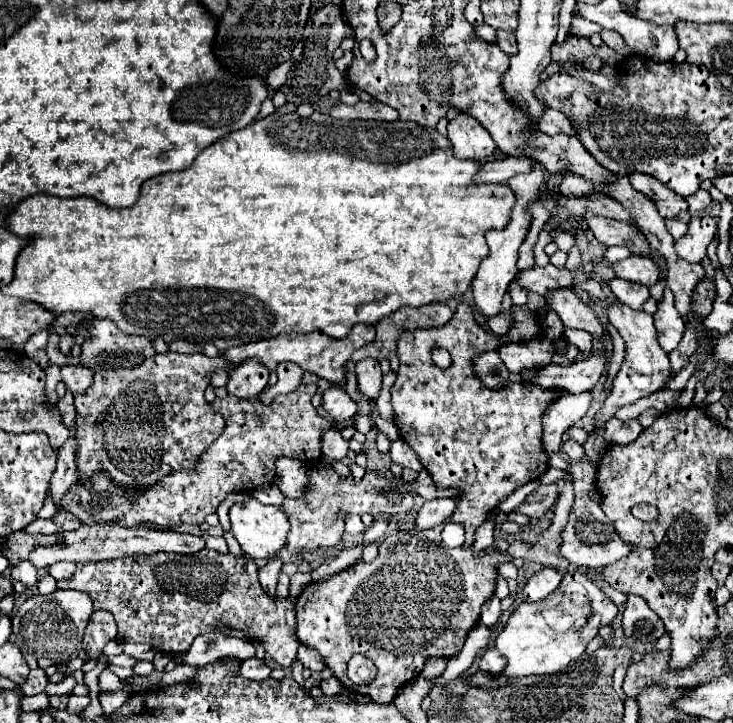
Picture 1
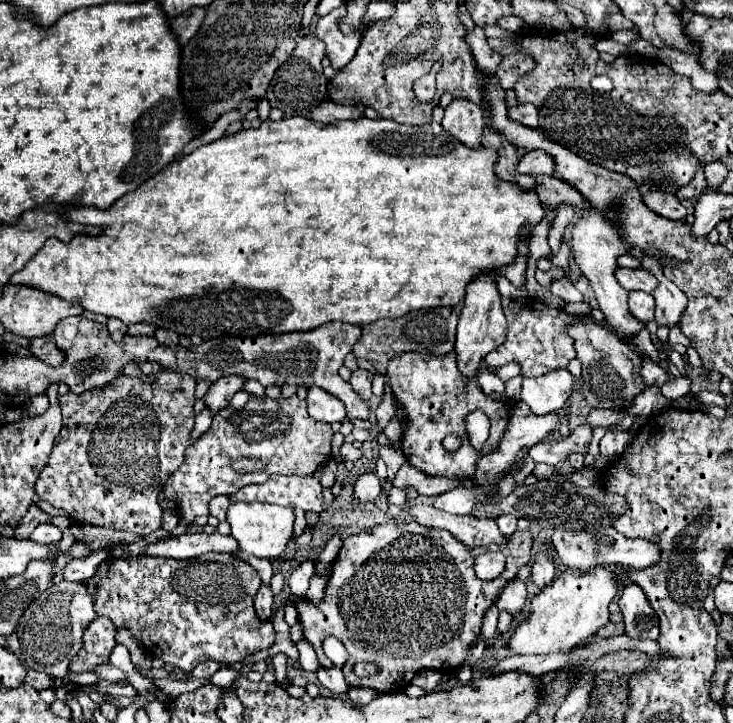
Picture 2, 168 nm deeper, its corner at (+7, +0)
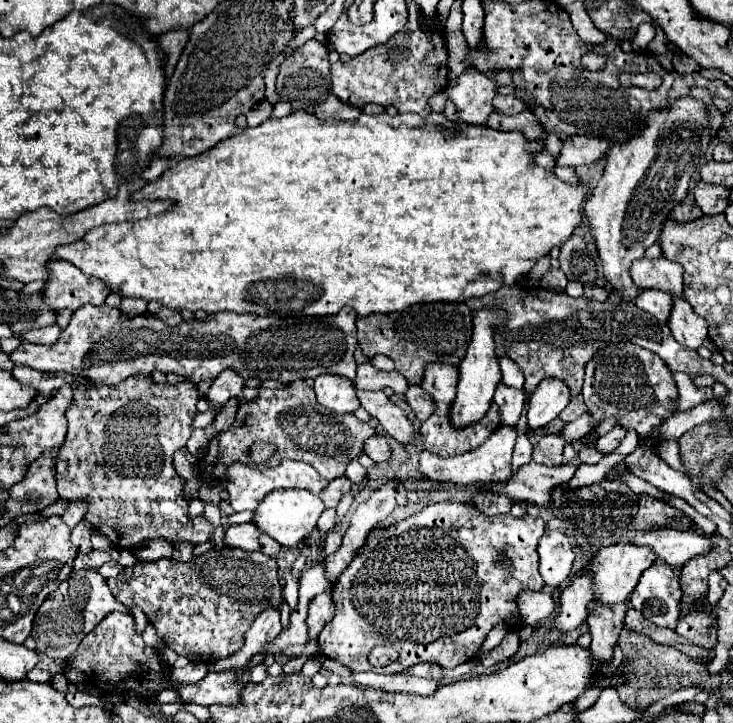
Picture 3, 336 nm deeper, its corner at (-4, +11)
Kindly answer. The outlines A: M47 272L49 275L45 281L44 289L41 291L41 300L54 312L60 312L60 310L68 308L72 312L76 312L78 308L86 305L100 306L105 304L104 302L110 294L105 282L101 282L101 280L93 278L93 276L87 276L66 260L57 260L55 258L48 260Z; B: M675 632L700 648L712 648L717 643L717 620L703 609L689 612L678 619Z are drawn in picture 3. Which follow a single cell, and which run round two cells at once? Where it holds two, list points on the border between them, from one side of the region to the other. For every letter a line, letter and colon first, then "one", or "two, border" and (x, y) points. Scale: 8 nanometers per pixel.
A: one
B: one

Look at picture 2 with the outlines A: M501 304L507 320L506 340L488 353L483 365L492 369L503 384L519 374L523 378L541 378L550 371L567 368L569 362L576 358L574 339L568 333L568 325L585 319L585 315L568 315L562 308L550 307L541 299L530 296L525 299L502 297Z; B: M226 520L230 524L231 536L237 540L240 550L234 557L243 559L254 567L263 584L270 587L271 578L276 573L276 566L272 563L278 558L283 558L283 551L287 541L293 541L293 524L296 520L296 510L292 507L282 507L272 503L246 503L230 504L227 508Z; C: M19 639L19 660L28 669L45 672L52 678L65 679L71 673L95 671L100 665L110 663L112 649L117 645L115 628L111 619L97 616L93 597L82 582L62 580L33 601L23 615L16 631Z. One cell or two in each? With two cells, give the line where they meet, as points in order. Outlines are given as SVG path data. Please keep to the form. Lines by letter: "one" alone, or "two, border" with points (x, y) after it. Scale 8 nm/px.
A: two, border (493, 370), (513, 361), (520, 373)
B: two, border (240, 549), (254, 556), (263, 556), (272, 560)
C: two, border (98, 616), (86, 627), (82, 634), (81, 646), (68, 662), (68, 669), (70, 671)

